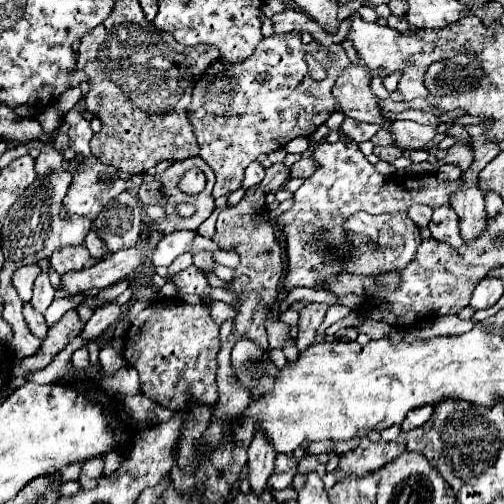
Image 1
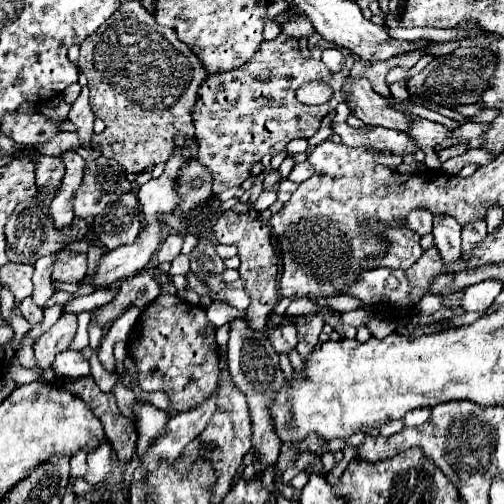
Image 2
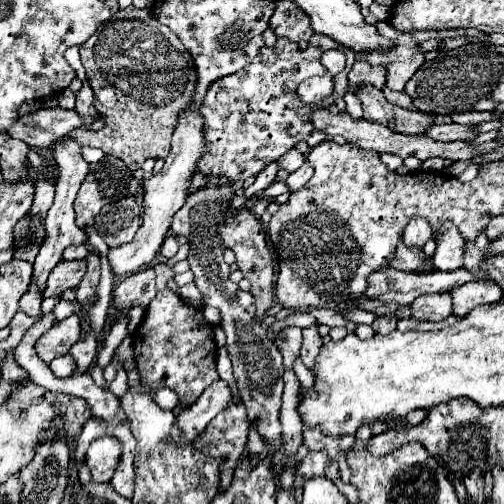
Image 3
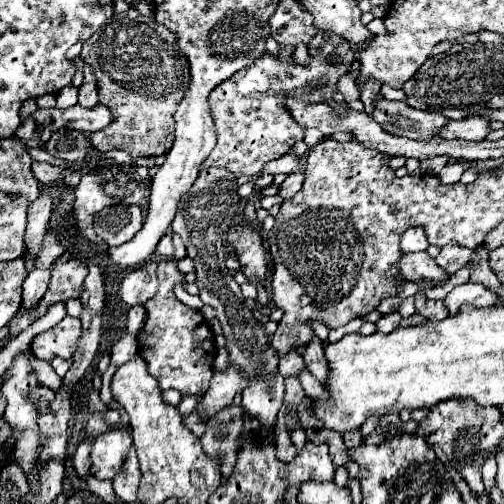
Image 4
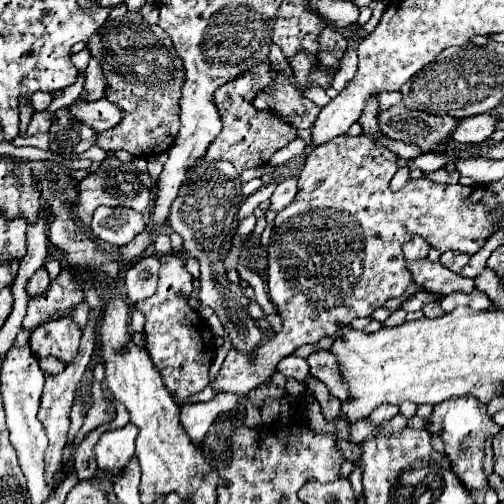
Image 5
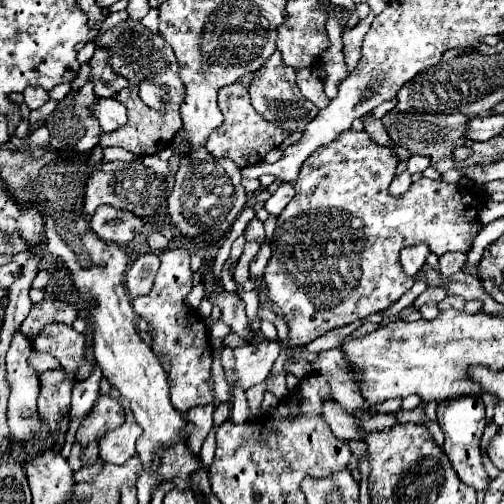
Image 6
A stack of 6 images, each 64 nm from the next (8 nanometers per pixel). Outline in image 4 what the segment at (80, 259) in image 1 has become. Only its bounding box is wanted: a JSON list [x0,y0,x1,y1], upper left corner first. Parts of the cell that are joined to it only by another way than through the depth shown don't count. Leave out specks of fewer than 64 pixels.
[28,260,88,318]

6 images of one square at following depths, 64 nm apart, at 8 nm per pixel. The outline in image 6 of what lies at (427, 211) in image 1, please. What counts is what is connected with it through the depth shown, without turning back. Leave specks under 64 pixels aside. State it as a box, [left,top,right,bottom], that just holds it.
[400,244,430,276]

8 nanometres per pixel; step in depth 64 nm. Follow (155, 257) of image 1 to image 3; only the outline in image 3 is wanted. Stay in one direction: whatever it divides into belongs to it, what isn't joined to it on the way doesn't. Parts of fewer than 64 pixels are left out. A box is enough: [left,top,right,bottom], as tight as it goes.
[160,234,178,260]

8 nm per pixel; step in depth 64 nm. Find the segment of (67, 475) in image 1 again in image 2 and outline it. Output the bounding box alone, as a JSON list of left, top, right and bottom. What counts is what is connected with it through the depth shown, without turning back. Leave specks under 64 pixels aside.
[70,450,87,478]

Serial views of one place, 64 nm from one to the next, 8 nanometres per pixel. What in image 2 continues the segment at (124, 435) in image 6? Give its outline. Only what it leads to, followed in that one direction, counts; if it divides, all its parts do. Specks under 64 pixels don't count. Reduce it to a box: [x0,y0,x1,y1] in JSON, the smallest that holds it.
[84,442,116,486]

